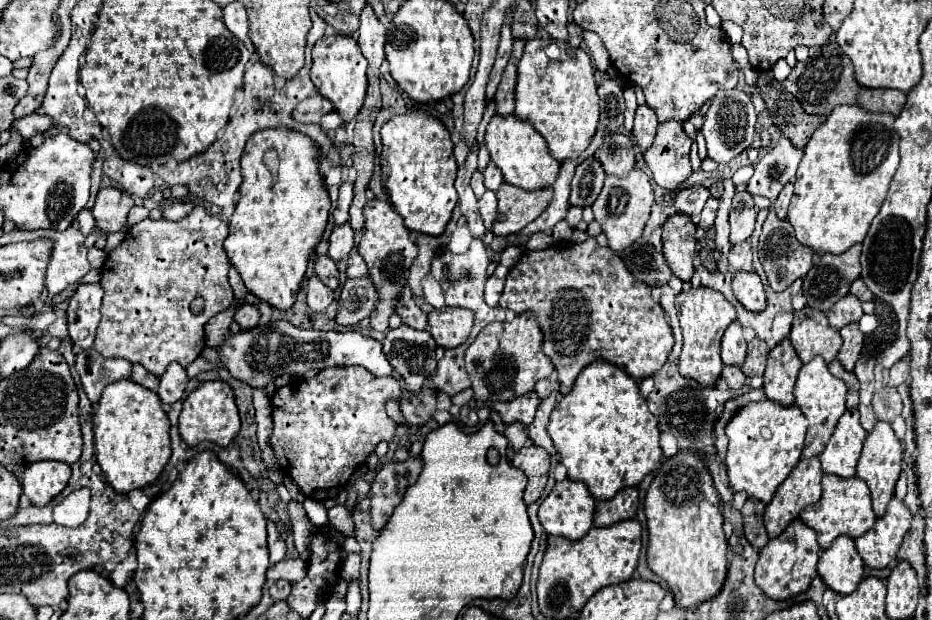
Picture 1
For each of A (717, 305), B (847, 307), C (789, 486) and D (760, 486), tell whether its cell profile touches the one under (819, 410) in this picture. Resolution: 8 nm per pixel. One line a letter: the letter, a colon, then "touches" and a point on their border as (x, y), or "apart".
A: apart
B: apart
C: touches (808, 457)
D: touches (805, 429)

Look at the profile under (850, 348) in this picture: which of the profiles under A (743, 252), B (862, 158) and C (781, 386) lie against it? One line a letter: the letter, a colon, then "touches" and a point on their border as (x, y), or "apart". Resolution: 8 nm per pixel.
A: apart
B: apart
C: apart

